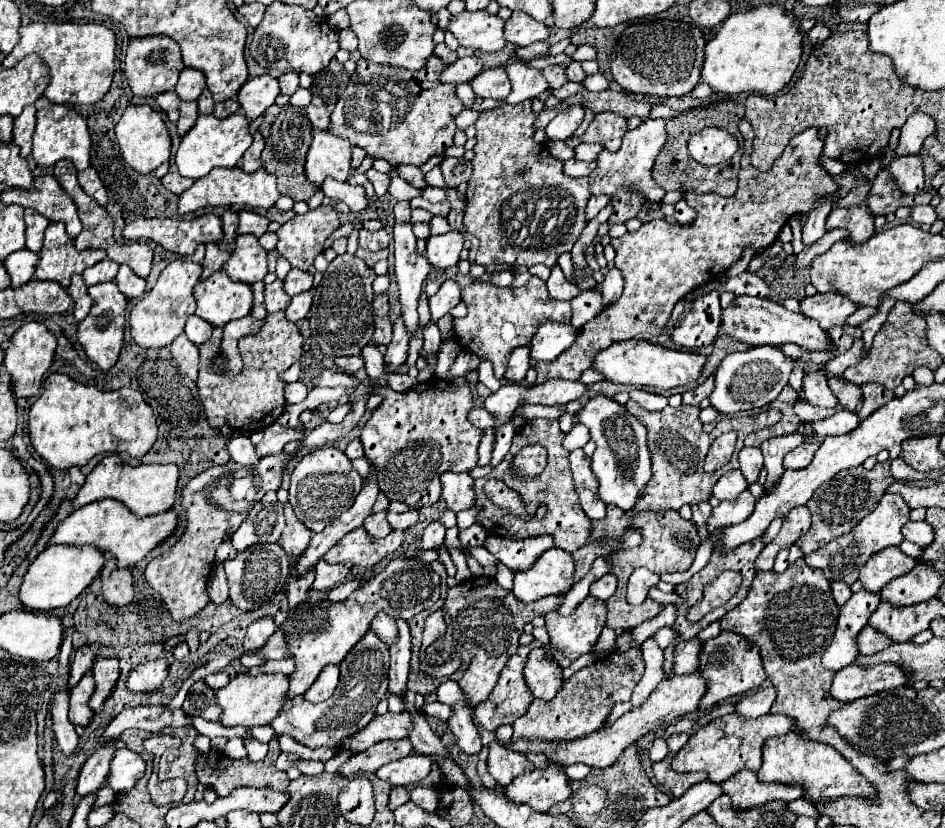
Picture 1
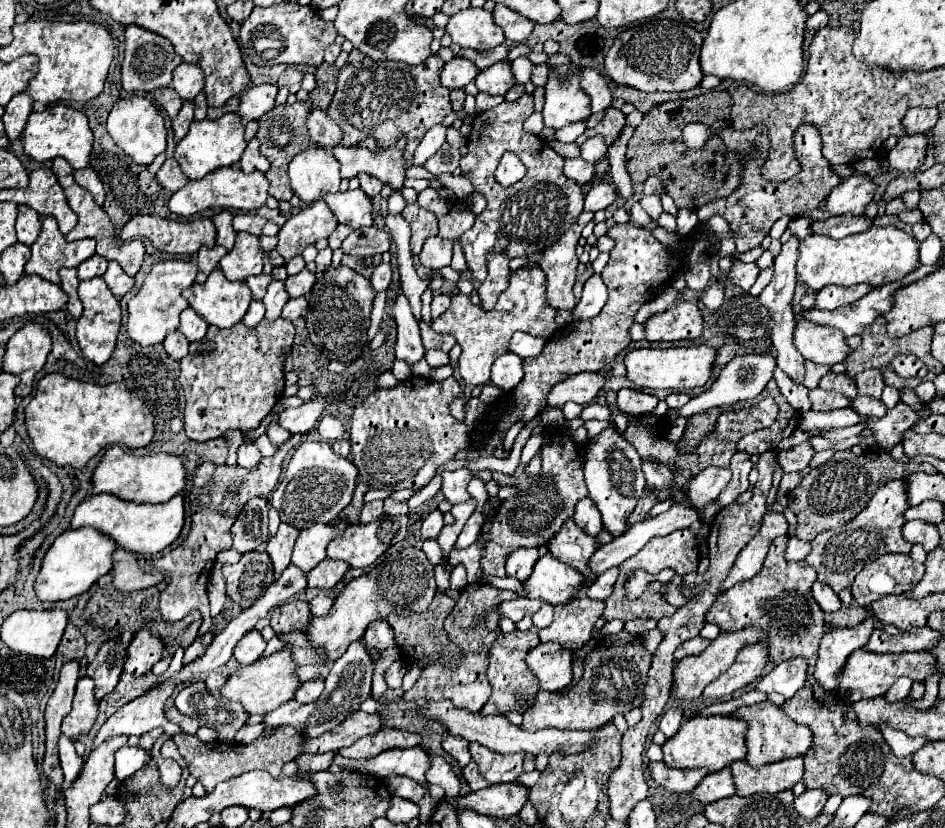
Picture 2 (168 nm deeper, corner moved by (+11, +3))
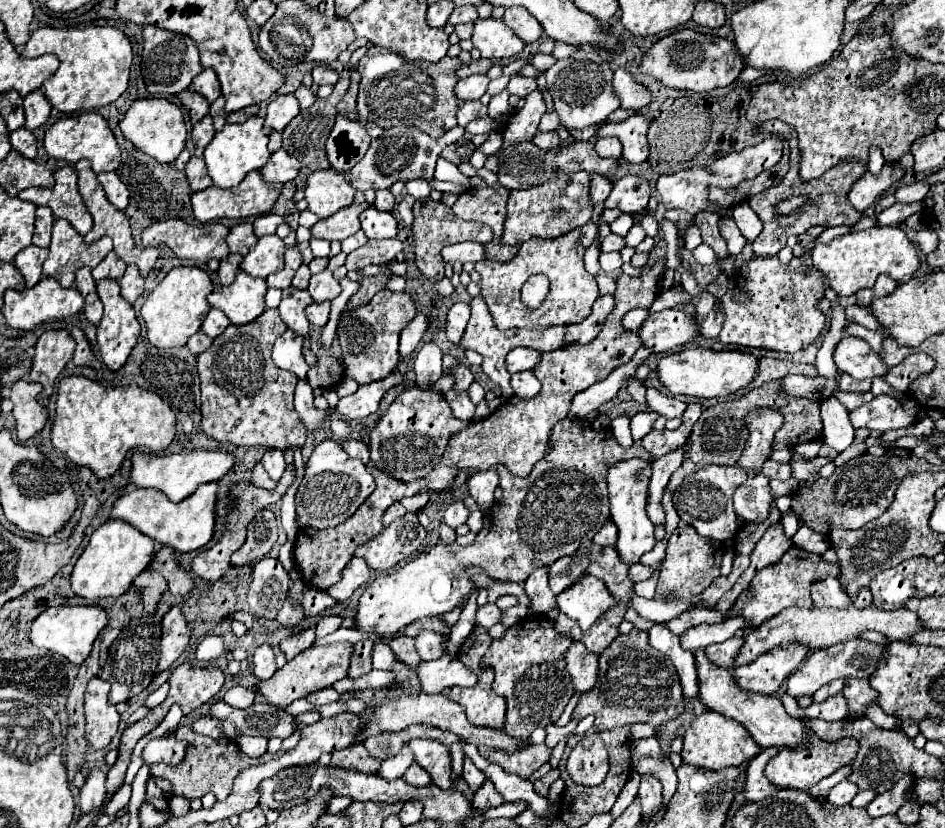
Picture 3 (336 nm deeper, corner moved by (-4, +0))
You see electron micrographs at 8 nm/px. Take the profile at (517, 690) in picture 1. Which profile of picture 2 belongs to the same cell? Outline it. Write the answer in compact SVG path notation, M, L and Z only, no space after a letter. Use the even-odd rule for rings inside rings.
M530 627L528 631L514 629L512 633L500 633L490 647L488 655L488 679L492 685L492 695L488 703L482 707L482 715L506 715L508 711L526 713L540 691L538 679L532 673L532 669L526 665L526 653L534 649L540 643L538 639L538 627Z

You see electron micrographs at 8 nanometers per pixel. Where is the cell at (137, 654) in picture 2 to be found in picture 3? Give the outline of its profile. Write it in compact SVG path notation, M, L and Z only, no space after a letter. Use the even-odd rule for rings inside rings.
M173 606L161 620L161 656L159 656L159 670L167 670L185 650L189 642L191 630L187 628L187 620L183 618L181 610Z

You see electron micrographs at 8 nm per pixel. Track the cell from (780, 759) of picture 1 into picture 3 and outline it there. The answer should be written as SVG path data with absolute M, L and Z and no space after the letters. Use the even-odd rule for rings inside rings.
M697 650L695 662L697 662L697 674L699 674L699 700L709 710L715 710L727 718L741 722L763 750L767 750L767 748L777 748L777 750L807 748L809 734L805 732L803 720L791 718L777 696L763 696L763 694L739 690L733 682L731 672L709 662L703 650Z

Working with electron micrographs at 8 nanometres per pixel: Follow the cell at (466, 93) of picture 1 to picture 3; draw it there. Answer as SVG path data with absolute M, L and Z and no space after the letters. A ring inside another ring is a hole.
M469 100L463 102L463 106L457 112L459 118L459 126L467 126L471 120L479 120L479 118L487 118L487 106L483 106L479 100Z

